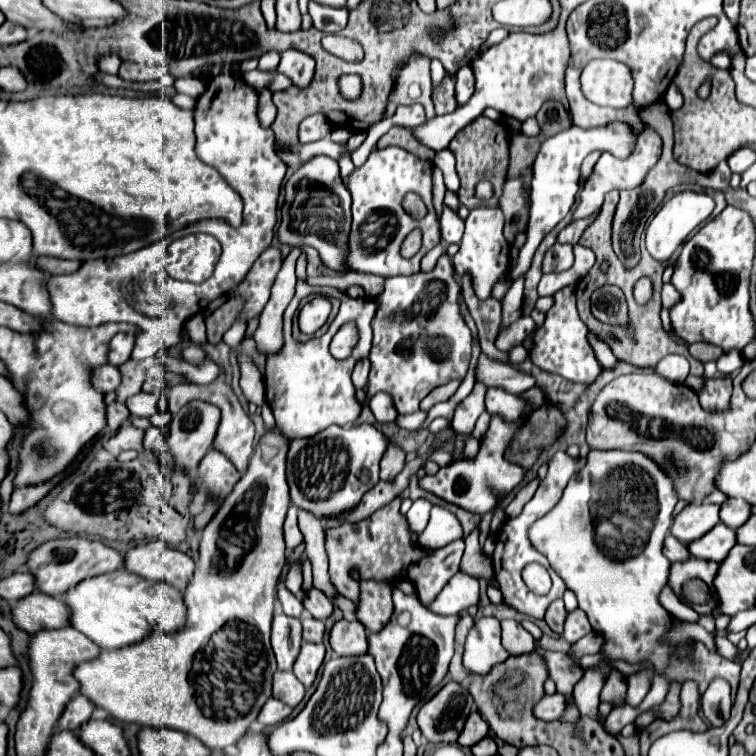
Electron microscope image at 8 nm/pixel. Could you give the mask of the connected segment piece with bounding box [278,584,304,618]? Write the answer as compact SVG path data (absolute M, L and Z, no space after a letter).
M280 584L278 586L278 600L282 602L282 610L284 610L284 614L290 614L290 616L302 616L302 610L304 610L304 606L302 606L302 602L284 586L284 584Z

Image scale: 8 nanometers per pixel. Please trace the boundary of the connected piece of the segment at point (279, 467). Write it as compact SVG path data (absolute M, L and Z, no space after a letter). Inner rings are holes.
M278 428L266 430L254 448L246 474L224 498L214 520L204 528L194 580L190 580L190 588L182 592L188 606L186 626L176 634L156 630L142 644L132 644L120 650L104 650L98 658L84 662L74 670L74 676L80 682L80 692L98 708L104 708L112 718L140 726L180 730L196 736L202 744L206 744L206 748L214 750L238 744L260 714L262 706L268 698L272 698L276 660L270 646L270 624L274 590L286 562L282 524L290 506L286 482L288 444L290 438Z

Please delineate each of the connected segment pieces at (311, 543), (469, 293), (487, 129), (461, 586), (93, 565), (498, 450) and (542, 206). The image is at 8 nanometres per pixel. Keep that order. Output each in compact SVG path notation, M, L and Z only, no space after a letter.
M298 510L298 526L304 536L304 546L306 546L306 556L312 562L314 570L314 588L322 590L328 598L338 596L336 586L330 580L328 574L328 556L324 550L324 528L322 522L306 510Z
M468 274L462 276L462 290L464 290L464 302L470 310L470 316L476 322L478 328L478 338L480 338L480 348L484 354L488 354L494 360L506 362L502 352L494 348L494 340L498 336L500 328L500 302L498 300L478 300L474 288L472 288L472 278Z
M478 116L476 120L472 120L472 124L466 124L456 136L454 140L450 142L450 150L456 158L456 172L460 176L460 192L458 192L458 198L460 202L472 210L480 204L486 204L486 206L498 206L498 204L492 204L490 200L488 202L478 202L474 198L474 186L476 182L482 178L482 174L486 174L492 184L494 184L494 196L502 196L502 188L504 188L504 182L506 182L506 172L508 172L508 164L510 164L510 140L496 140L498 136L498 128L500 124L486 118L486 116Z
M458 572L444 586L444 590L438 594L438 598L428 604L428 608L434 614L452 616L452 614L466 612L470 606L478 606L478 604L480 604L480 584L478 584L478 580L464 574L464 572Z
M66 538L66 540L50 540L50 542L38 546L30 554L30 560L26 566L34 574L36 584L44 594L50 594L50 596L62 600L66 596L66 592L72 590L82 580L124 568L124 556L110 546L104 546L100 540Z
M494 414L490 418L490 426L486 430L486 434L480 440L480 450L474 458L460 458L450 462L448 466L440 468L438 474L434 476L424 476L420 478L420 486L440 498L444 498L446 502L458 504L470 512L478 512L478 514L486 514L490 512L504 496L508 496L526 476L526 468L512 464L508 460L504 460L504 450L508 448L508 442L514 440L514 434L518 432L518 428L522 428L526 422L526 416L522 414L522 418L508 422L502 420L500 414Z
M614 122L608 124L606 128L578 128L572 126L552 138L548 138L534 162L534 180L532 180L532 208L530 208L530 222L528 222L528 240L526 246L520 250L516 260L516 266L511 270L510 277L515 280L519 276L528 272L532 256L538 248L538 244L544 240L544 236L572 210L576 194L580 192L580 164L586 158L586 154L590 154L592 150L601 152L610 152L616 158L626 158L632 150L634 150L636 138L632 136L630 128L626 128L626 124L622 122Z

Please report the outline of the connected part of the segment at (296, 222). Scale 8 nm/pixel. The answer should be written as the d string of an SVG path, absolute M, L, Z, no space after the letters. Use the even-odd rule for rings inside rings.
M328 156L312 158L310 162L302 164L286 182L286 204L282 206L278 242L288 246L312 246L320 252L320 258L328 268L336 272L348 272L346 252L350 252L350 204L352 200L340 180L338 162Z

